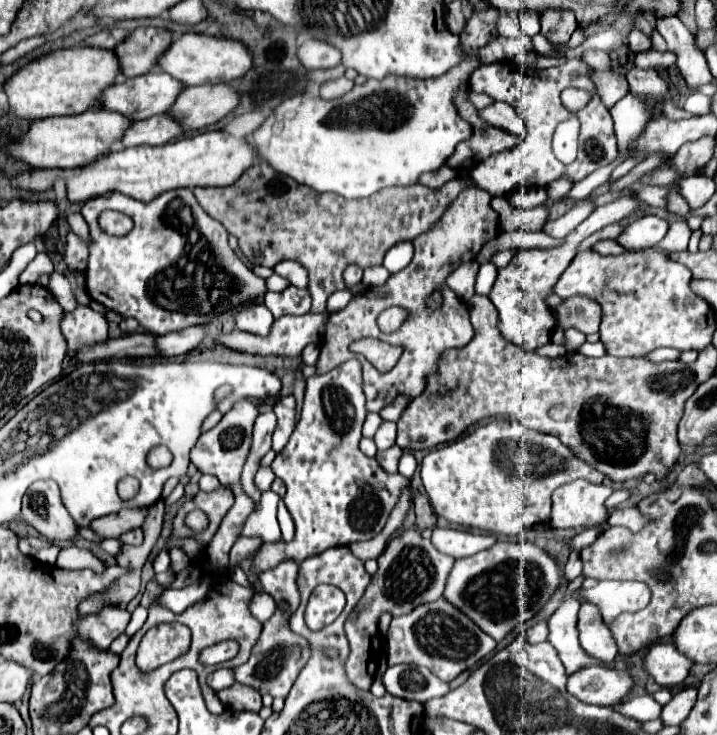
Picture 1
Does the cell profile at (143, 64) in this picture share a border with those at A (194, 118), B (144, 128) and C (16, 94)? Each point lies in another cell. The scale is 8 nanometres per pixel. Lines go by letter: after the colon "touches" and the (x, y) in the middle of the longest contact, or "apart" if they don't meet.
A: apart
B: apart
C: touches (119, 61)

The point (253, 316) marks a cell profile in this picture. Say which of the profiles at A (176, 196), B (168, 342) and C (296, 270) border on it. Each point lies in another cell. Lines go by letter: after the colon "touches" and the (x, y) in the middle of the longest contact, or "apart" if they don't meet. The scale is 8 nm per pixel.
A: touches (246, 304)
B: apart
C: apart

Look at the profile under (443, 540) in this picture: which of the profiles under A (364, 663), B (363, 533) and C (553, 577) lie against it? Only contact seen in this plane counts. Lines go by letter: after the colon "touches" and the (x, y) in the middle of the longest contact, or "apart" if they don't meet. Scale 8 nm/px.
A: touches (441, 551)
B: apart
C: touches (477, 552)

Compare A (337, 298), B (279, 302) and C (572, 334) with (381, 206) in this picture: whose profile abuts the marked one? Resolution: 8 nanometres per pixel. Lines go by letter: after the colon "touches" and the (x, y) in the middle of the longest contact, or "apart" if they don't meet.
A: touches (331, 294)
B: touches (311, 298)
C: apart

